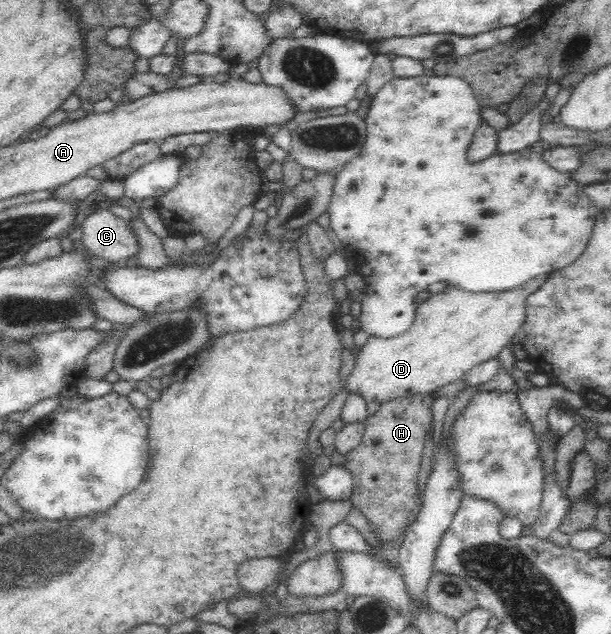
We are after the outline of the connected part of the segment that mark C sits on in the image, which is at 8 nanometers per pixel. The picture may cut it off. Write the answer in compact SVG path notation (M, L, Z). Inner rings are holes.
M97 210L81 223L83 235L78 245L106 262L131 259L138 252L138 241L132 227L110 210Z

